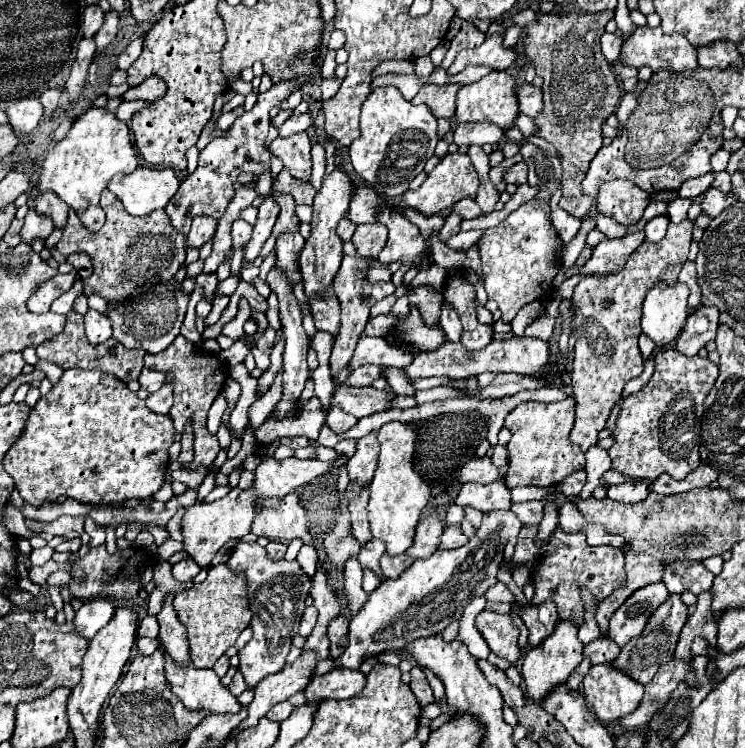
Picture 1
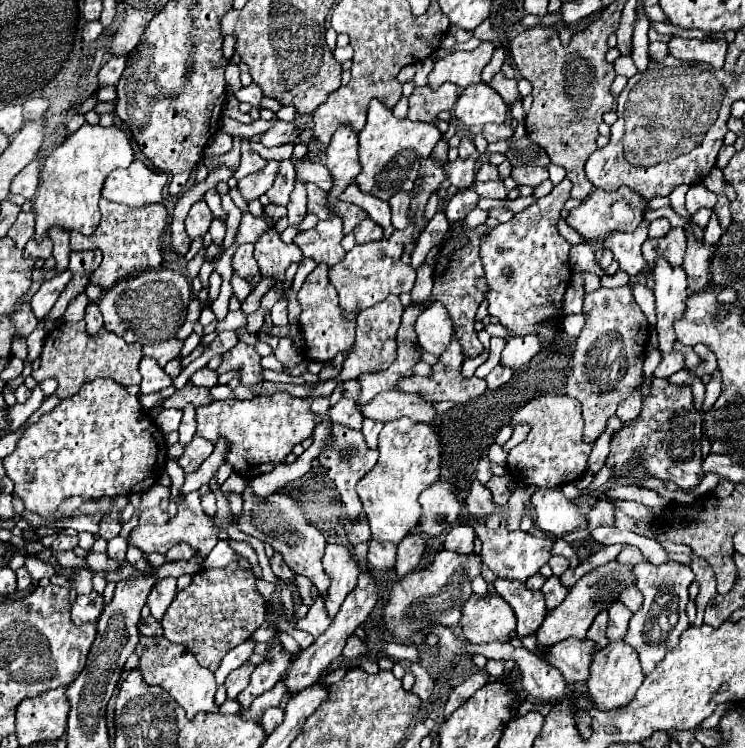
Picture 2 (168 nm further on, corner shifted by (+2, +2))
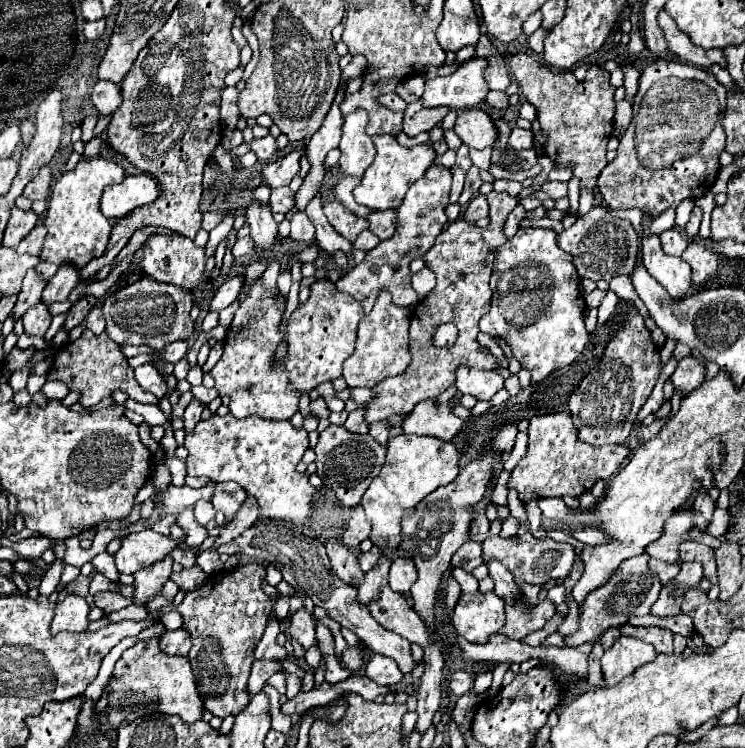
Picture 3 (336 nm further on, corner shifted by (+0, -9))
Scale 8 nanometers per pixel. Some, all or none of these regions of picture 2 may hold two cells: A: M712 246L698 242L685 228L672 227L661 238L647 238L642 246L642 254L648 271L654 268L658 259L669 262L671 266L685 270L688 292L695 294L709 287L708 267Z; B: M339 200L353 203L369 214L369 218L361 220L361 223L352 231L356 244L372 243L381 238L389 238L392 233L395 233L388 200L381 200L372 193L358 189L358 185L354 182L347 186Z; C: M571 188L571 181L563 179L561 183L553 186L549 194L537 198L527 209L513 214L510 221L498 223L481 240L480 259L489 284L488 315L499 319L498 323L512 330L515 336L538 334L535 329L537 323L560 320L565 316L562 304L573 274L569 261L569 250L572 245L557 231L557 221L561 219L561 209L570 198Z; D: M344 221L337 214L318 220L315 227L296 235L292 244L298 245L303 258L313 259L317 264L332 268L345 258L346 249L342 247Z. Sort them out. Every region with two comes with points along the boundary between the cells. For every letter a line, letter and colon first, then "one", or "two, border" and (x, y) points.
A: two, border (685, 229), (684, 232), (687, 240), (681, 260), (682, 266)
B: two, border (369, 218), (382, 229), (384, 237)
C: one
D: one

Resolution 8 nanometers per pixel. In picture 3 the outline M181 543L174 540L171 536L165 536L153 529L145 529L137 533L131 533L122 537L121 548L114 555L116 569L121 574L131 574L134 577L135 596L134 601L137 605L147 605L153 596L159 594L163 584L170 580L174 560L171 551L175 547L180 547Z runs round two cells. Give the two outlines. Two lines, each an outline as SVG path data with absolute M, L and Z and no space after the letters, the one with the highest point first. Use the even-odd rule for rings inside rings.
M145 529L122 537L121 548L114 555L116 569L121 574L135 574L142 568L158 563L171 555L181 543L153 529Z
M168 555L158 563L151 564L150 567L142 568L132 574L135 580L135 604L145 606L153 596L159 594L163 584L170 580L173 562L172 557Z

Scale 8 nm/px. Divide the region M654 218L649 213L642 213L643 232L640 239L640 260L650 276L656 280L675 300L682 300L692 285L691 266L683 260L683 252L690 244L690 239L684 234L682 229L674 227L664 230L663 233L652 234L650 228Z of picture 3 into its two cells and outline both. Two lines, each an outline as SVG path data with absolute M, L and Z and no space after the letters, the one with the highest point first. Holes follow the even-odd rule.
M642 213L640 260L650 276L663 286L673 299L682 300L692 285L691 266L683 257L667 255L663 251L660 235L650 232L653 219L649 213Z
M674 227L660 233L661 247L667 255L682 257L683 252L690 244L690 239L684 234L682 229Z

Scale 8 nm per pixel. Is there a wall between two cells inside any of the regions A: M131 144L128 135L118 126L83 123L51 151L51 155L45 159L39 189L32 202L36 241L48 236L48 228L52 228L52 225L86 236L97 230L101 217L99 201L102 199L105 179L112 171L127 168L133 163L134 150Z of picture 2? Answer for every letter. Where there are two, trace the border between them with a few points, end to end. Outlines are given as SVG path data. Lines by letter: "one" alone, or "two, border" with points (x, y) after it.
A: one

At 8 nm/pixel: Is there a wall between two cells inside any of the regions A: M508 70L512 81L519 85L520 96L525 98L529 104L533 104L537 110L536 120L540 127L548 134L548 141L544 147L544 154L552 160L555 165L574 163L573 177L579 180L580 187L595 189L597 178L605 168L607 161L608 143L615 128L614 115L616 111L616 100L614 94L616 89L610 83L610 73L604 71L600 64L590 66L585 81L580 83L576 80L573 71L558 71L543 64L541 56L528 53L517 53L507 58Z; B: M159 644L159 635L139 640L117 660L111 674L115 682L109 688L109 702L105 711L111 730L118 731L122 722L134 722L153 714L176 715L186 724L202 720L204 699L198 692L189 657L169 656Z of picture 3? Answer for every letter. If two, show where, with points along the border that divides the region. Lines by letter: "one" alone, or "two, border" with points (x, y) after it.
A: one
B: one

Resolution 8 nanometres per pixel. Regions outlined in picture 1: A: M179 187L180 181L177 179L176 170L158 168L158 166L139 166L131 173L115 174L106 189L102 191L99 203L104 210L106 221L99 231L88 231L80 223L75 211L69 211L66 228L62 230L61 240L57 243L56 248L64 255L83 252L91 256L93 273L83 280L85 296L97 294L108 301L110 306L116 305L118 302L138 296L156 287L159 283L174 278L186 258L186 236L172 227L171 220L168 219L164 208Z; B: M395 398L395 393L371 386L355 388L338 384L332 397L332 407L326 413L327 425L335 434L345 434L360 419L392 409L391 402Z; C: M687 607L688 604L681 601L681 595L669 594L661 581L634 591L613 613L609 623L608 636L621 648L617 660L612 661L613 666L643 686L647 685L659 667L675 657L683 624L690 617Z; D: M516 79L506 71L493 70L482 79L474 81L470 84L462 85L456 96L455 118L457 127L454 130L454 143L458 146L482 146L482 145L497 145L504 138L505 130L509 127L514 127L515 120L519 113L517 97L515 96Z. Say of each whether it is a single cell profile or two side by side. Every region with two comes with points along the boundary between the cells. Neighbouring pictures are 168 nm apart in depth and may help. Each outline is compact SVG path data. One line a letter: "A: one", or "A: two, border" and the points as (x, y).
A: two, border (106, 187), (122, 207), (135, 216), (144, 216), (152, 210), (163, 209)
B: two, border (332, 407), (337, 405), (359, 419)
C: two, border (670, 594), (648, 616), (639, 634), (620, 647)
D: two, border (459, 123), (488, 121), (493, 122), (504, 130)

